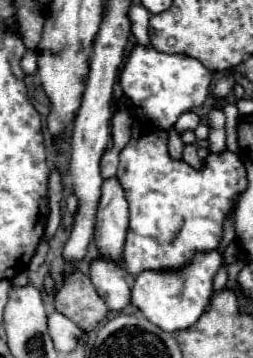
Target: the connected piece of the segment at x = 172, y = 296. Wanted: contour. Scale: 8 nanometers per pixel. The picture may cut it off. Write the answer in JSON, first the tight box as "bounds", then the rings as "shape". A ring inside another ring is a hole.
{"bounds":[131,242,237,332],"shape":[[[231,242],[225,250],[225,254],[219,254],[217,250],[209,252],[197,252],[185,266],[177,270],[143,270],[131,288],[131,304],[143,312],[143,316],[159,326],[165,332],[185,330],[201,318],[205,312],[205,306],[209,304],[209,298],[213,294],[213,278],[223,262],[235,262],[237,260],[237,246]]]}

